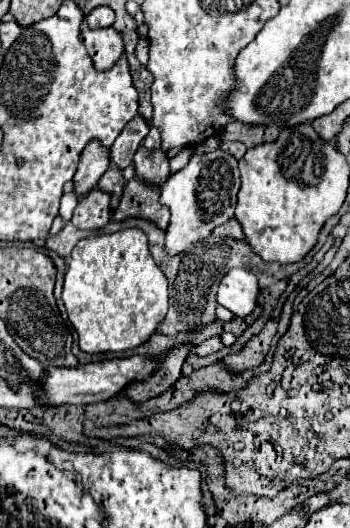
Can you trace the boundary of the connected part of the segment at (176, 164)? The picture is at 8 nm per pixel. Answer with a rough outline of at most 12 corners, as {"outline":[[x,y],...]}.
{"outline":[[183,147],[171,159],[171,171],[183,169],[193,155],[193,147]]}

